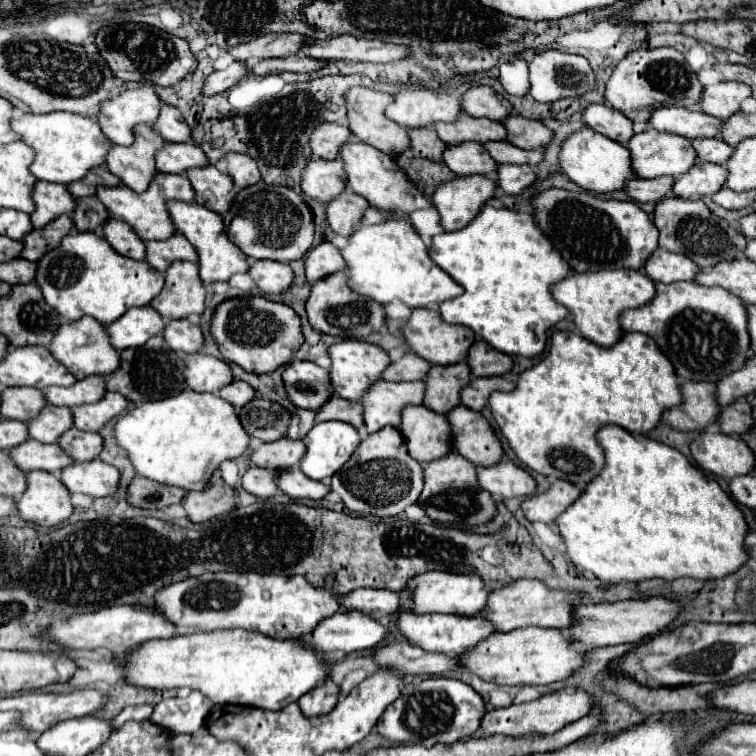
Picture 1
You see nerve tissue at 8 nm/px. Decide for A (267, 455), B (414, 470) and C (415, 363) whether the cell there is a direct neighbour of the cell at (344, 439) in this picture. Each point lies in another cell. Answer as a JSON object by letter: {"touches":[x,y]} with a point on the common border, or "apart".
{"A":{"touches":[303,455]},"B":{"touches":[349,457]},"C":"apart"}

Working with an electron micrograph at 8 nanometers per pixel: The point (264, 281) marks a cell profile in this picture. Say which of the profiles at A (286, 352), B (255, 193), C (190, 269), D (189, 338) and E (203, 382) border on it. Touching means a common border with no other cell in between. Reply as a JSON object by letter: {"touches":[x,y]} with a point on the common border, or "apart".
{"A":{"touches":[269,296]},"B":{"touches":[271,260]},"C":"apart","D":"apart","E":"apart"}

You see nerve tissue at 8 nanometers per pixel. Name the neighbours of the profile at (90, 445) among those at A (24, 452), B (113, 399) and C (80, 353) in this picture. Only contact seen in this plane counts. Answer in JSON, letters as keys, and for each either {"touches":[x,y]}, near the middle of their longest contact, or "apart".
{"A":{"touches":[65,452]},"B":{"touches":[84,430]},"C":"apart"}

